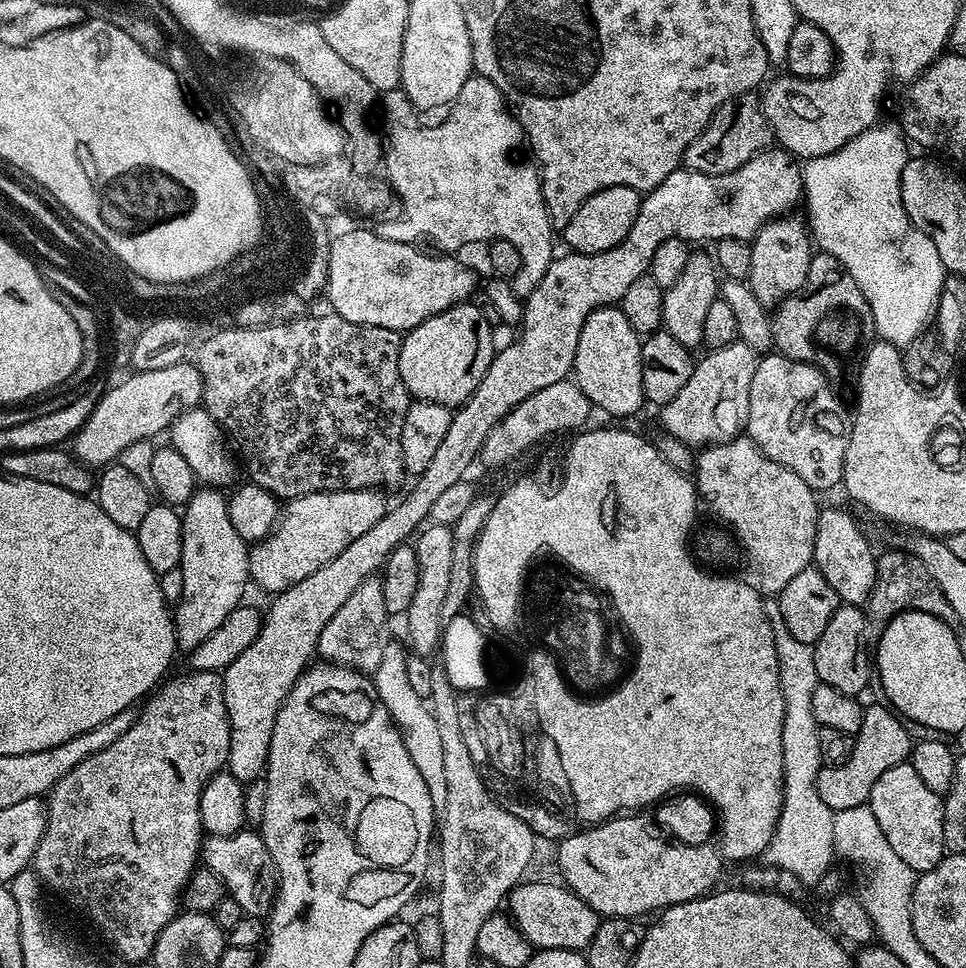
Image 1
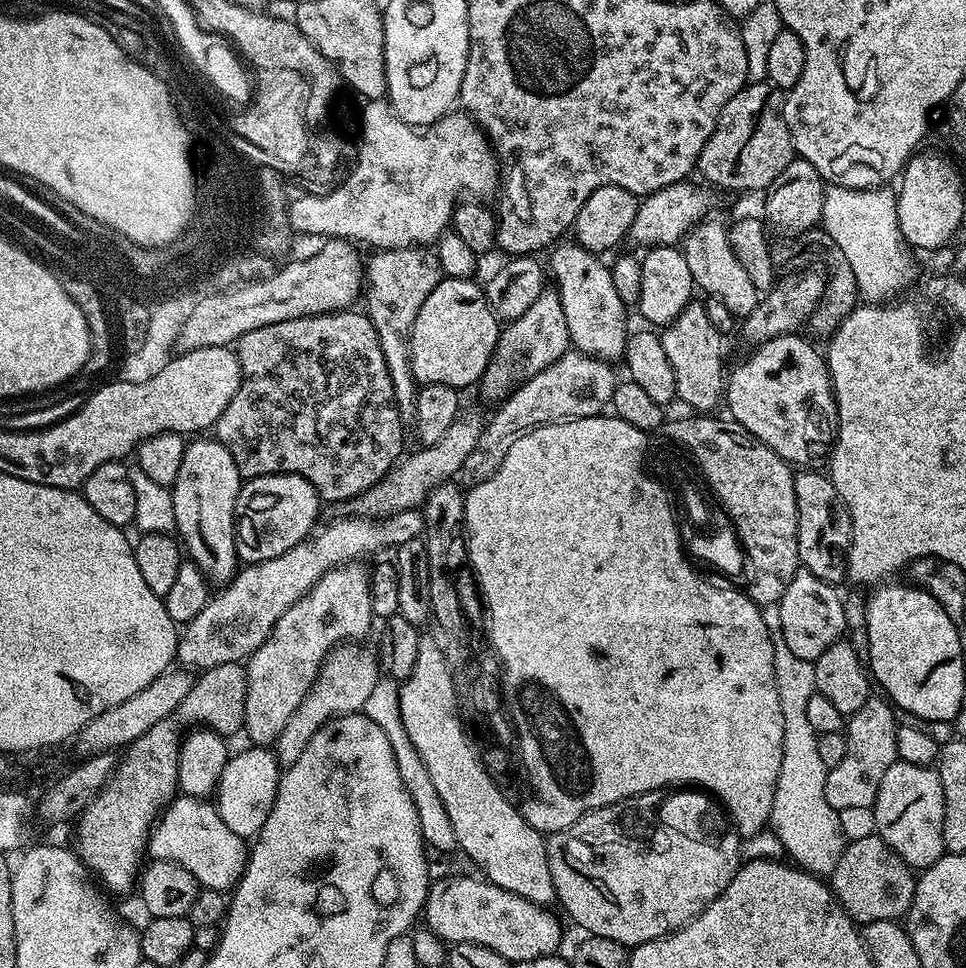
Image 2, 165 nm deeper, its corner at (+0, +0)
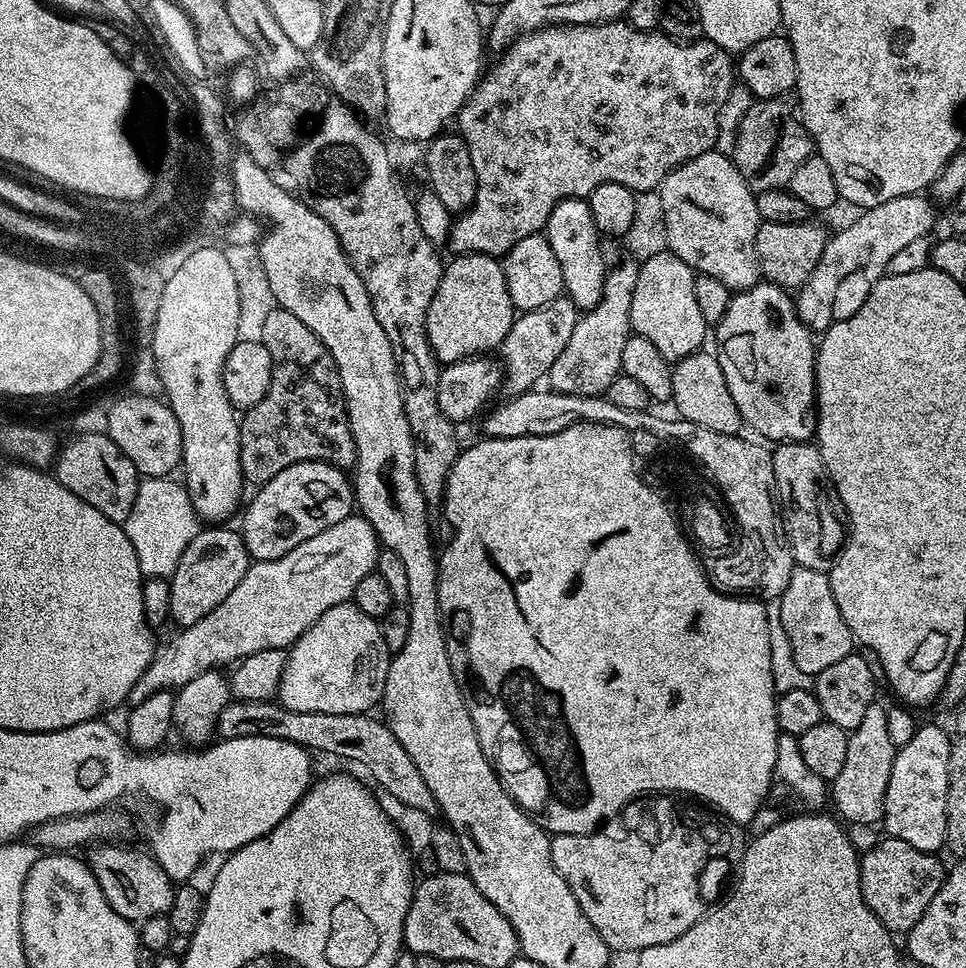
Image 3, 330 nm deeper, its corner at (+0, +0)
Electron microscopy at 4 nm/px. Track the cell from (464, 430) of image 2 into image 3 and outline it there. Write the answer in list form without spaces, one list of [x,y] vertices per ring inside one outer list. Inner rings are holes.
[[[564,294],[554,298],[554,302],[546,302],[546,306],[538,310],[517,315],[510,326],[510,334],[506,334],[504,343],[498,349],[504,375],[502,388],[508,396],[520,396],[523,392],[535,389],[536,380],[543,381],[547,377],[550,366],[554,366],[566,342],[570,342],[570,334],[574,334],[577,319],[576,304]]]

